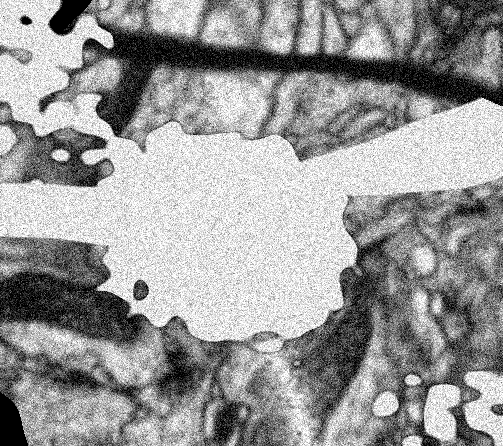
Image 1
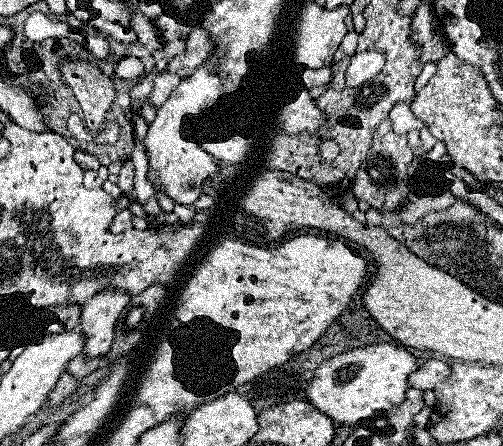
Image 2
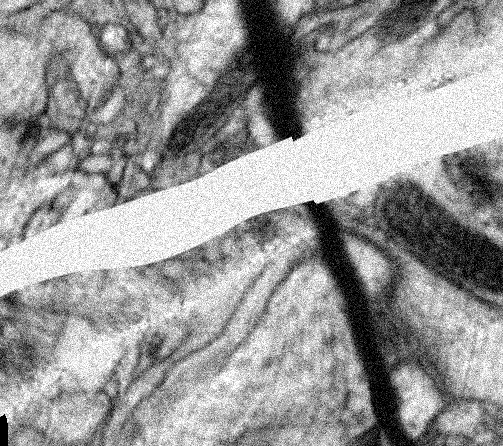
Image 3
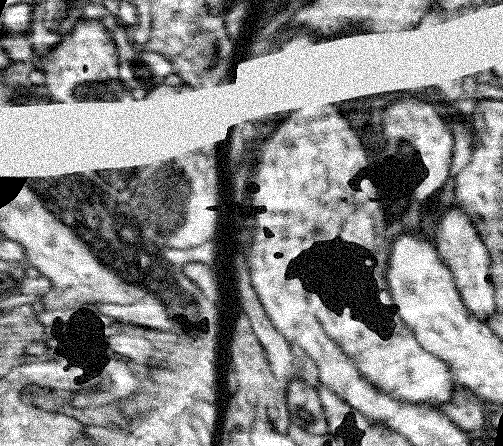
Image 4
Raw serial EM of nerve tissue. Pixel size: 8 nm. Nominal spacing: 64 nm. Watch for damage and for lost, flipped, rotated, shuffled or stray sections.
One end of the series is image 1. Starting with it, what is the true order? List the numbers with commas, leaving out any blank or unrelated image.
1, 4, 3, 2

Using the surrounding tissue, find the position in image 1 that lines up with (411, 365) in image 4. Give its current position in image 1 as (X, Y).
(227, 21)

